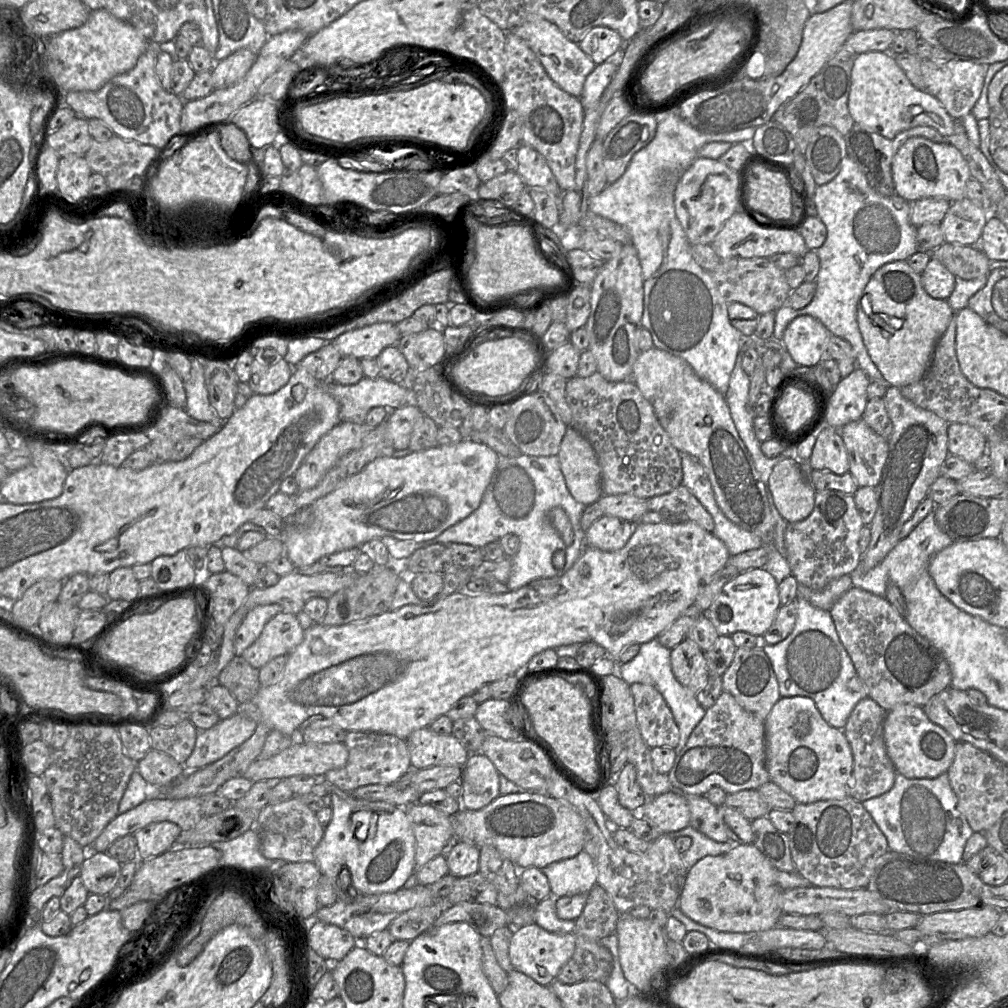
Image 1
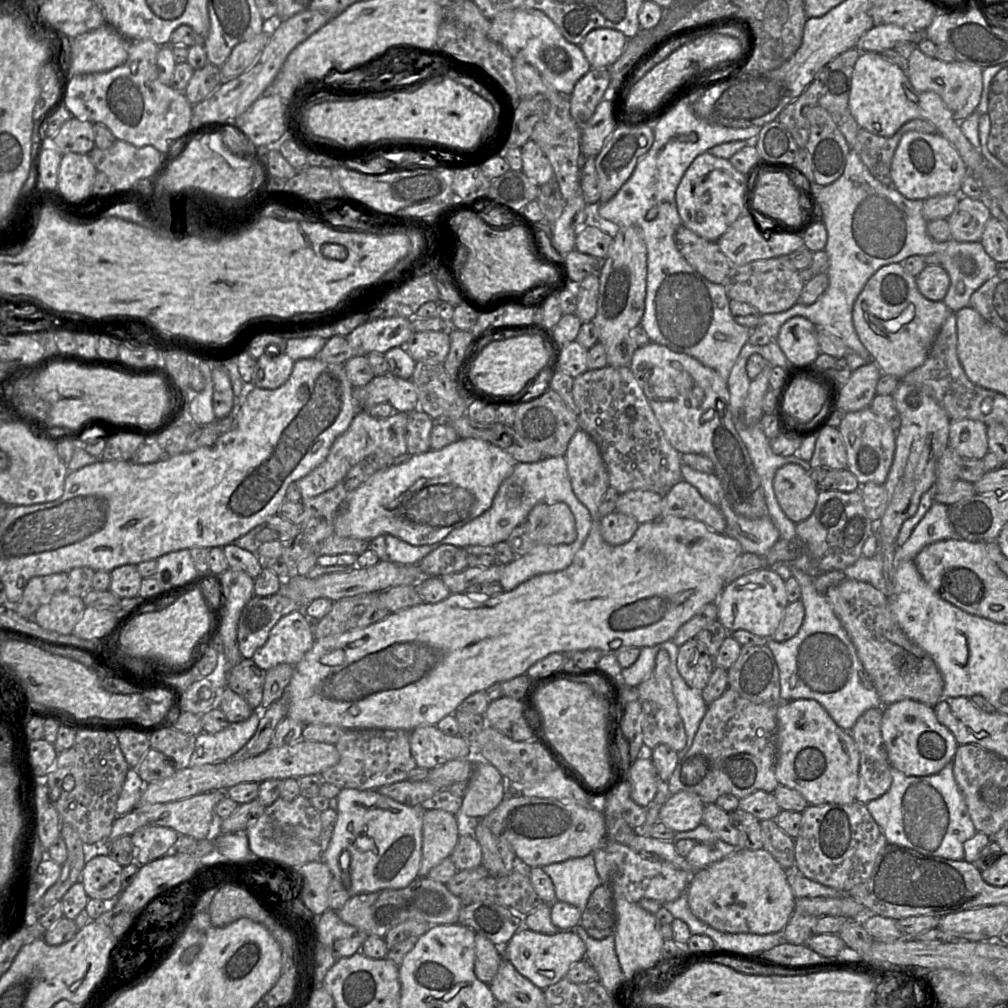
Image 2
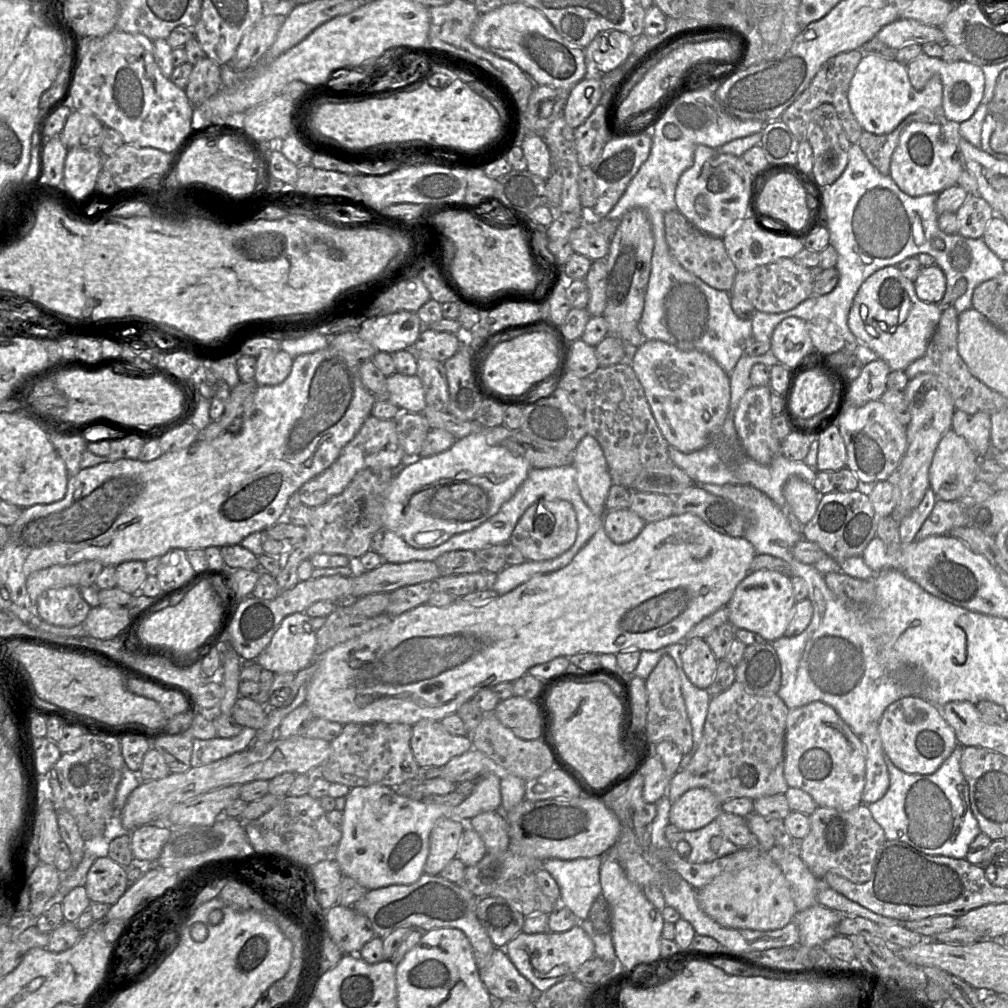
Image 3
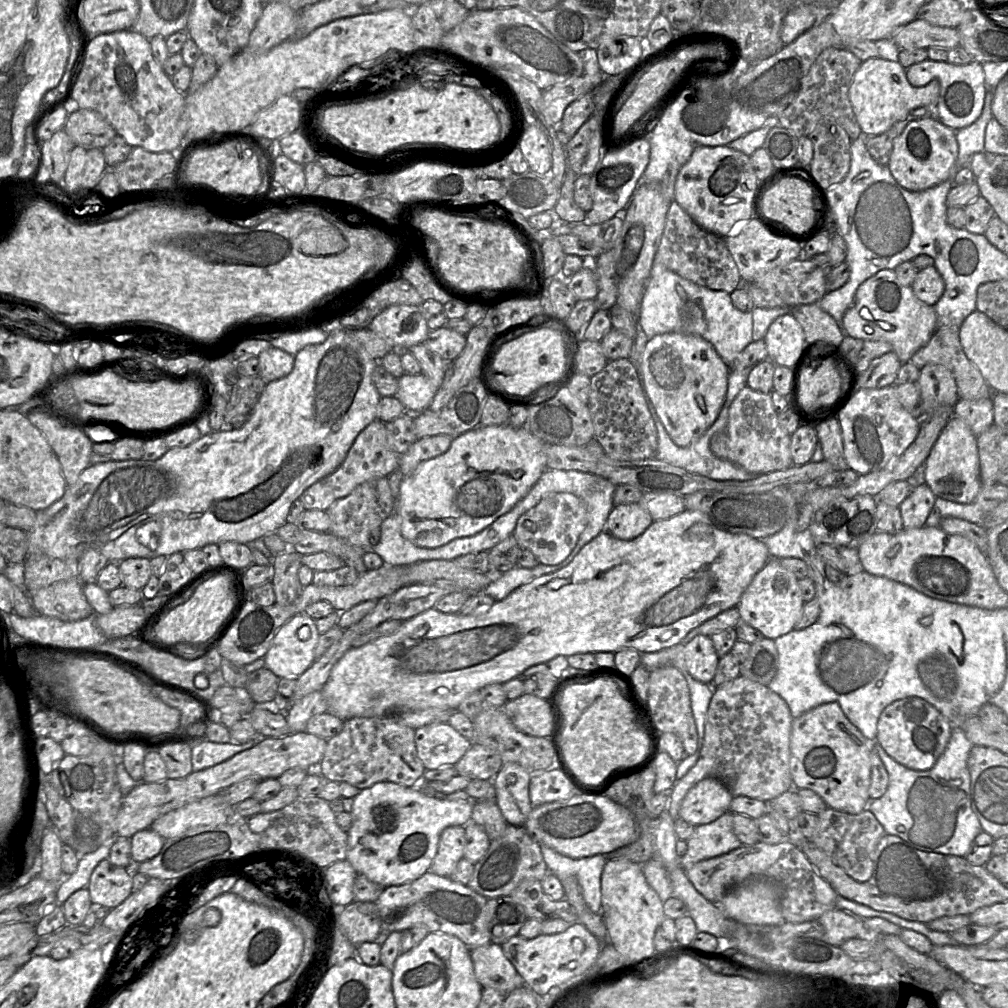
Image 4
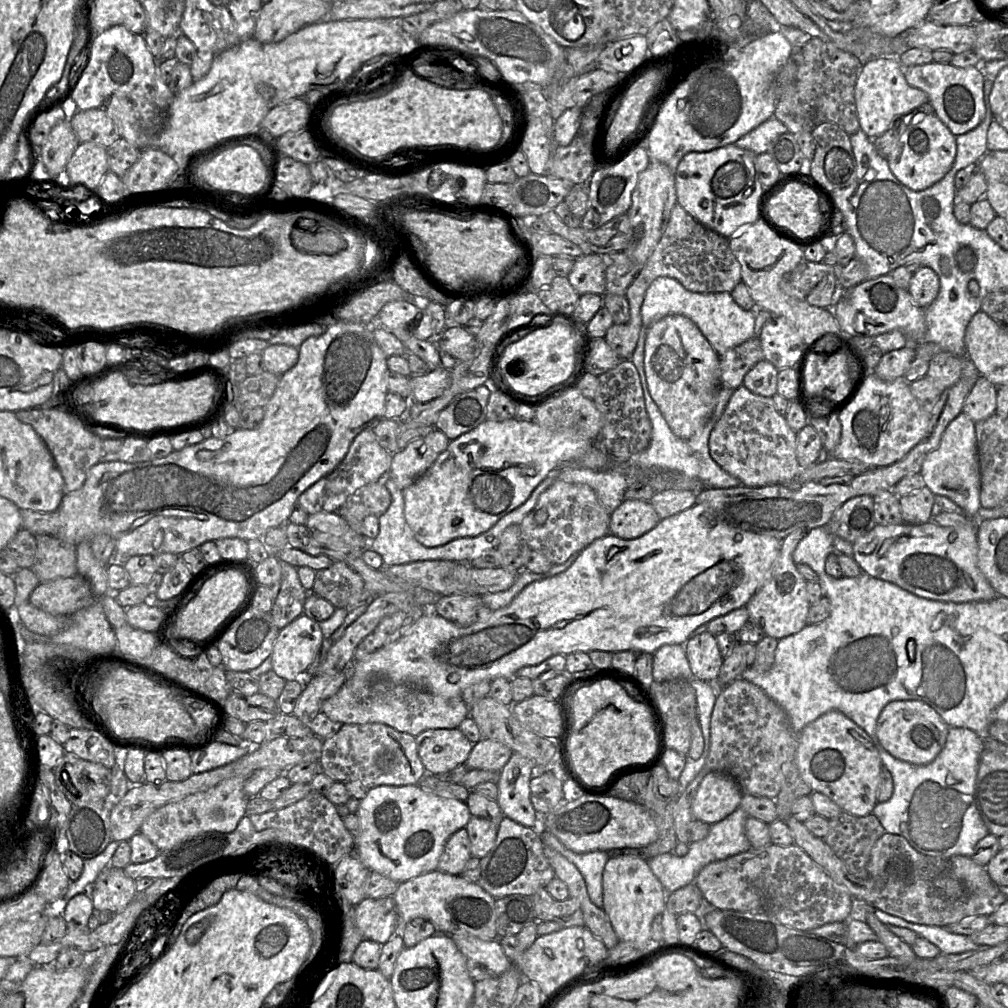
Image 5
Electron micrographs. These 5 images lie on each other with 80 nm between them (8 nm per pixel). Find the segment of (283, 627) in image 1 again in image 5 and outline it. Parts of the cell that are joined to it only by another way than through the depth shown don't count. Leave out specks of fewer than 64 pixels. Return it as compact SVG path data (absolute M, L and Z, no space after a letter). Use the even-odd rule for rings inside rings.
M303 613L279 630L271 653L272 670L286 681L301 679L323 640L319 622Z

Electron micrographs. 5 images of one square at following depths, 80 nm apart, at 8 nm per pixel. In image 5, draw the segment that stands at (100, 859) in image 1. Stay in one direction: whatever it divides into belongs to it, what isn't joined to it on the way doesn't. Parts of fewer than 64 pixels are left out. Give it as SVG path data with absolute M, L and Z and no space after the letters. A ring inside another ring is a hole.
M110 864L104 868L94 882L92 904L94 909L122 912L136 895L135 880Z

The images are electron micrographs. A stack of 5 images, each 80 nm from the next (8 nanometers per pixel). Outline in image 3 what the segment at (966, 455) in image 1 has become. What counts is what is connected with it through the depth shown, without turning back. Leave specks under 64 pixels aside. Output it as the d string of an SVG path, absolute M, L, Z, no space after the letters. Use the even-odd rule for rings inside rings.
M955 410L951 429L963 437L977 456L983 456L990 446L991 415L986 412L967 414Z

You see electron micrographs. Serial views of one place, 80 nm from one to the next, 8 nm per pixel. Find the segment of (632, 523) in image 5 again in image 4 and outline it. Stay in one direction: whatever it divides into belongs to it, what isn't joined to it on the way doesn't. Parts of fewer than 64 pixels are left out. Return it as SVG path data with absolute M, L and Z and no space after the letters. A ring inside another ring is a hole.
M638 503L620 504L610 511L606 531L620 540L633 540L653 522L651 515Z

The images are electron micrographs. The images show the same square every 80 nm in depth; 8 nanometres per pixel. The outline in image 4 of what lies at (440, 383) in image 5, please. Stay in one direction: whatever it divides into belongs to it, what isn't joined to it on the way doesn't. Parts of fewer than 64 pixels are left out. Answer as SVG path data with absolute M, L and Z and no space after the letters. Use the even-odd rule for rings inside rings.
M422 373L403 374L398 378L396 397L407 412L419 414L427 409L437 392L431 381Z

